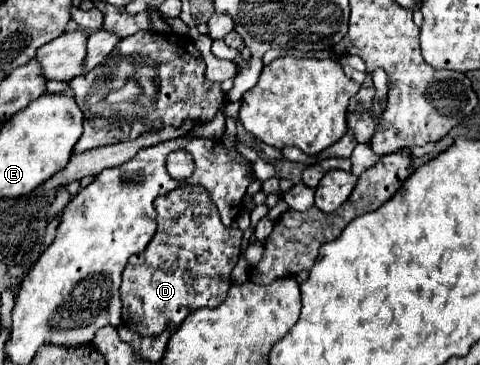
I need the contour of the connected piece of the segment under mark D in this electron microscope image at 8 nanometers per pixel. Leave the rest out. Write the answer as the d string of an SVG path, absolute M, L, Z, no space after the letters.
M182 185L168 195L158 197L154 205L158 211L158 231L154 241L150 241L140 255L130 257L120 287L124 325L134 333L150 337L160 335L164 329L178 329L184 317L200 307L218 307L228 295L230 273L240 257L242 245L242 231L222 225L212 197L200 185Z

